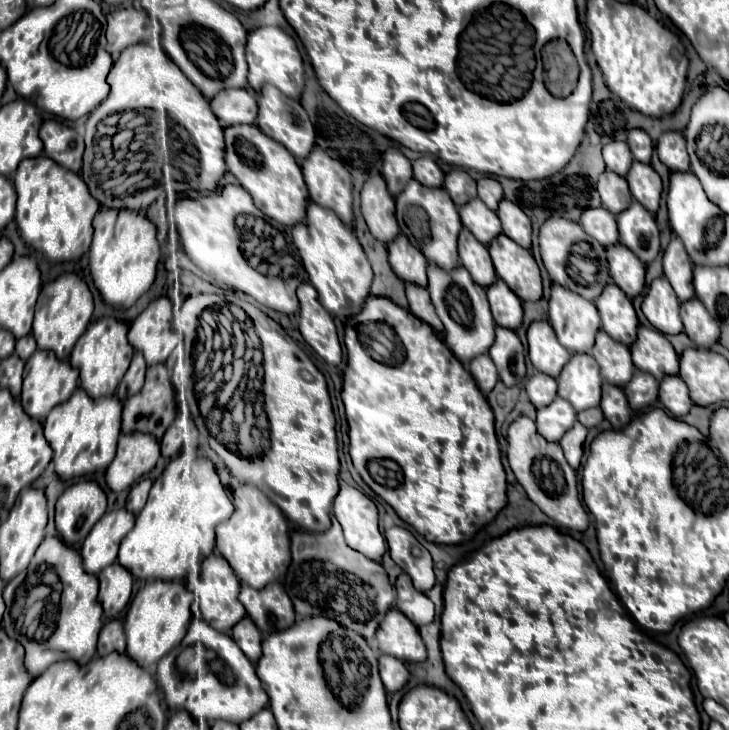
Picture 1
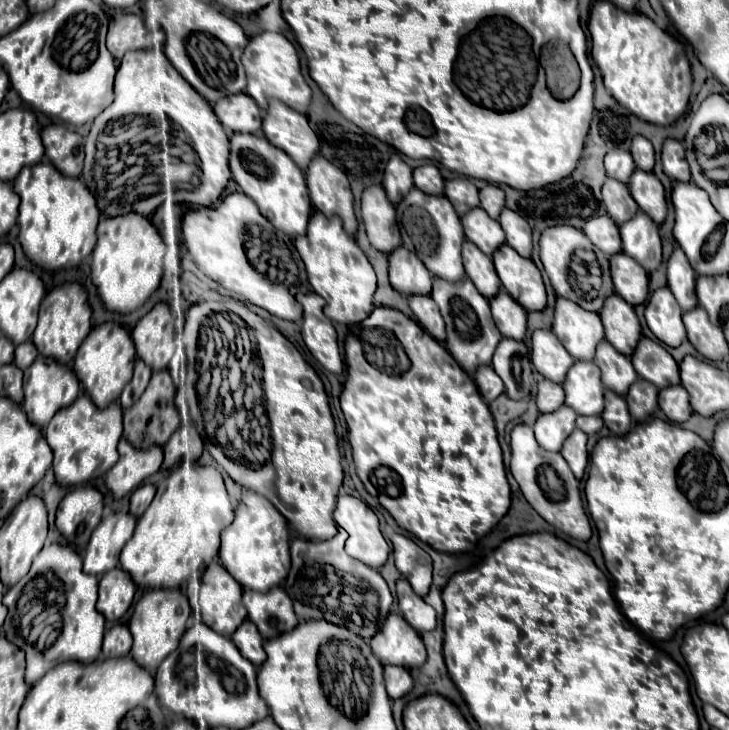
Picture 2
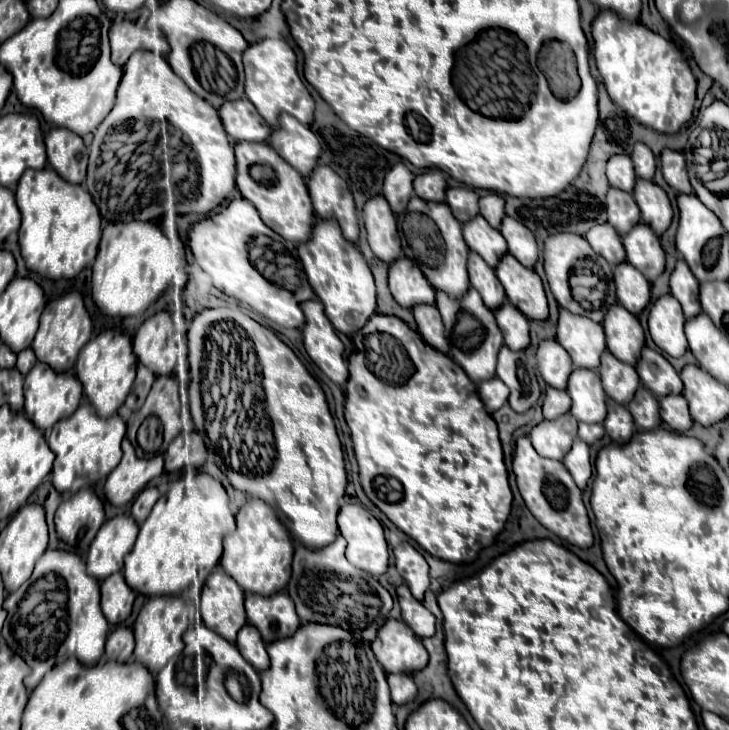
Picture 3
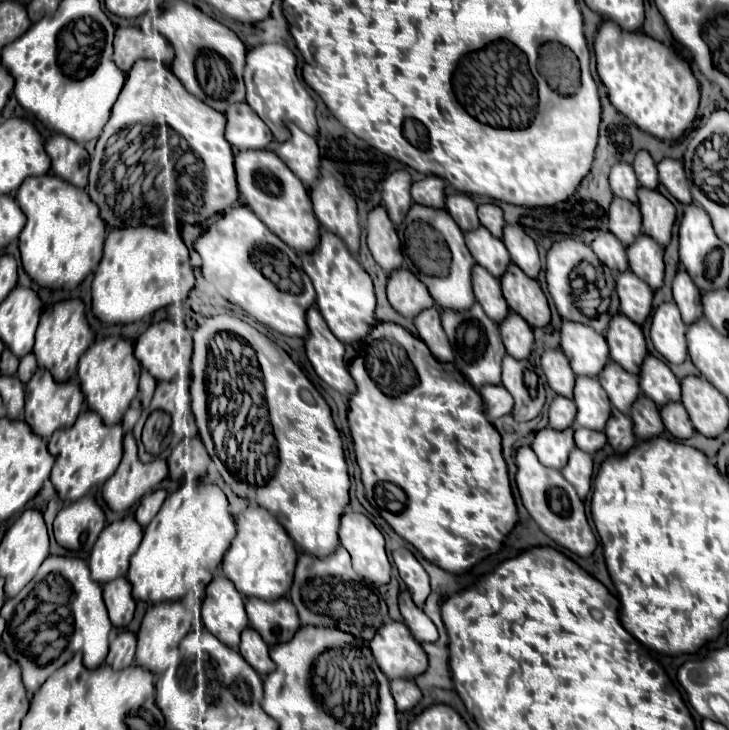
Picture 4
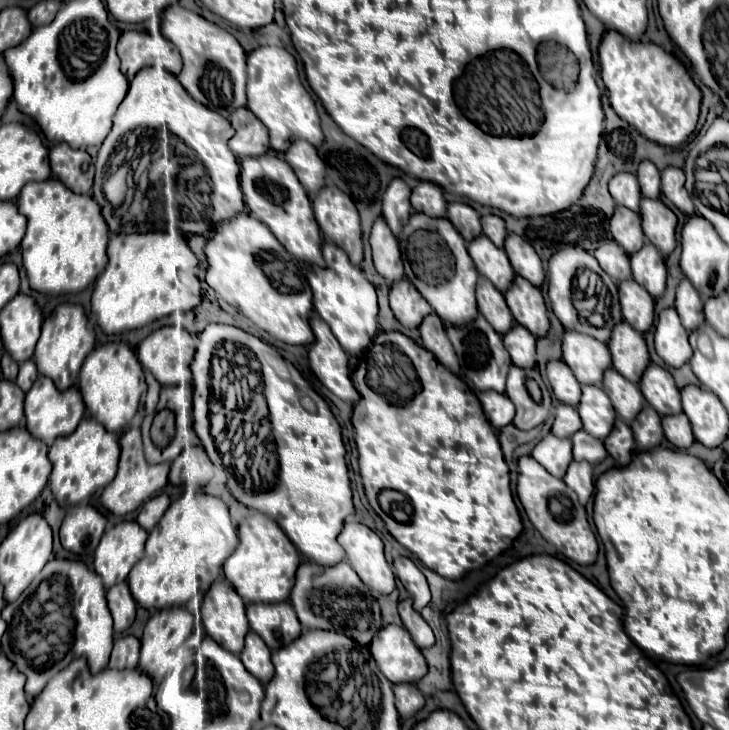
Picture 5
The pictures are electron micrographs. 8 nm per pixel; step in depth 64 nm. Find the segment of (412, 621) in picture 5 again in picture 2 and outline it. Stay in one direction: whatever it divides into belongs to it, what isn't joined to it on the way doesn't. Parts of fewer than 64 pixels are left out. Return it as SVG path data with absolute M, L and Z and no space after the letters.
M400 578L396 582L396 596L398 596L398 606L402 610L402 616L412 624L412 628L416 628L416 632L432 630L436 626L434 608L412 590L406 578Z

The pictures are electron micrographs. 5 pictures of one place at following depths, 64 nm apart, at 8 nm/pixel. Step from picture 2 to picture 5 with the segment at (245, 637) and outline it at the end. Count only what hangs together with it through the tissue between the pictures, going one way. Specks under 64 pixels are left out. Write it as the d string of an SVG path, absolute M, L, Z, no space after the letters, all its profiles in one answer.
M248 632L244 640L244 648L240 652L240 660L244 662L246 670L252 672L262 684L272 678L272 662L270 662L270 648L256 636L256 632Z

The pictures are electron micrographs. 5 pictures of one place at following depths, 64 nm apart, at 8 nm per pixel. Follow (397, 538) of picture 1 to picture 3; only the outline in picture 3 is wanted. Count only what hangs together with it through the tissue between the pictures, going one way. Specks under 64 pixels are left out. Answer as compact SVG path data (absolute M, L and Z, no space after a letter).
M400 542L394 548L394 558L396 558L396 568L398 568L400 576L404 578L404 582L408 584L410 592L418 600L424 600L424 594L430 586L426 558L410 542Z

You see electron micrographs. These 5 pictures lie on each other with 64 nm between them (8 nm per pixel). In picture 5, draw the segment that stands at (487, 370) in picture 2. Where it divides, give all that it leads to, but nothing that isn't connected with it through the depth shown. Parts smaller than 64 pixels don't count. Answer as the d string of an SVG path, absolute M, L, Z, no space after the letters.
M484 390L478 394L480 402L484 406L484 414L490 420L492 426L506 426L512 422L514 418L514 404L506 394L500 392L492 392L492 390Z

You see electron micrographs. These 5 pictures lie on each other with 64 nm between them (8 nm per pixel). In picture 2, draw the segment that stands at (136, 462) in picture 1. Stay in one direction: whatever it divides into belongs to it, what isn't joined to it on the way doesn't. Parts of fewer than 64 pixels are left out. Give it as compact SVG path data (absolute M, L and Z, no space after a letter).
M122 438L118 452L118 462L106 474L106 486L116 498L122 498L124 494L138 488L144 478L158 472L162 464L162 448L134 448L128 440Z

